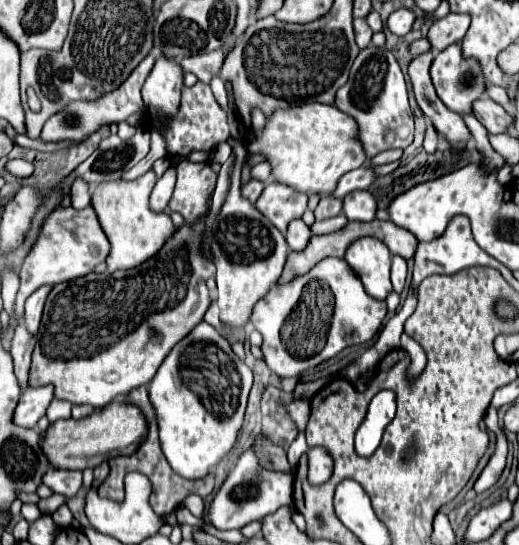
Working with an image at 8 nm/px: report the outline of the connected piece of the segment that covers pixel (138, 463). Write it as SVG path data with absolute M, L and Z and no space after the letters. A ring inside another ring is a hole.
M142 385L142 387L136 387L128 399L130 403L136 403L144 415L146 415L146 421L148 421L148 439L146 443L130 457L114 457L110 459L110 475L108 479L102 483L102 487L98 489L98 495L102 497L108 497L108 499L114 499L114 501L122 501L122 477L126 477L126 473L130 471L140 471L142 475L146 475L152 483L152 499L154 499L154 513L158 513L160 517L172 513L188 495L200 495L200 497L208 497L214 489L214 475L208 475L206 479L198 479L198 481L190 481L190 479L182 479L180 475L172 473L172 469L168 467L166 463L166 457L162 455L162 449L160 449L160 443L158 443L158 423L156 423L156 413L154 413L154 407L150 403L150 397L148 397L148 387Z

